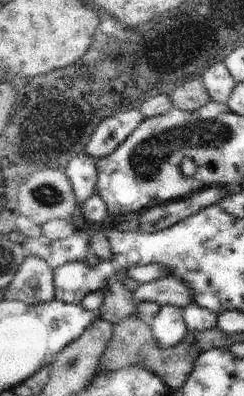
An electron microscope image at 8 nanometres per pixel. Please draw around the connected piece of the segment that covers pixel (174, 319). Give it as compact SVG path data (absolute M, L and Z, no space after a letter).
M166 305L148 323L150 325L150 331L152 331L152 337L156 339L156 345L160 349L172 349L186 335L186 323L184 323L180 311L182 311L180 307Z

